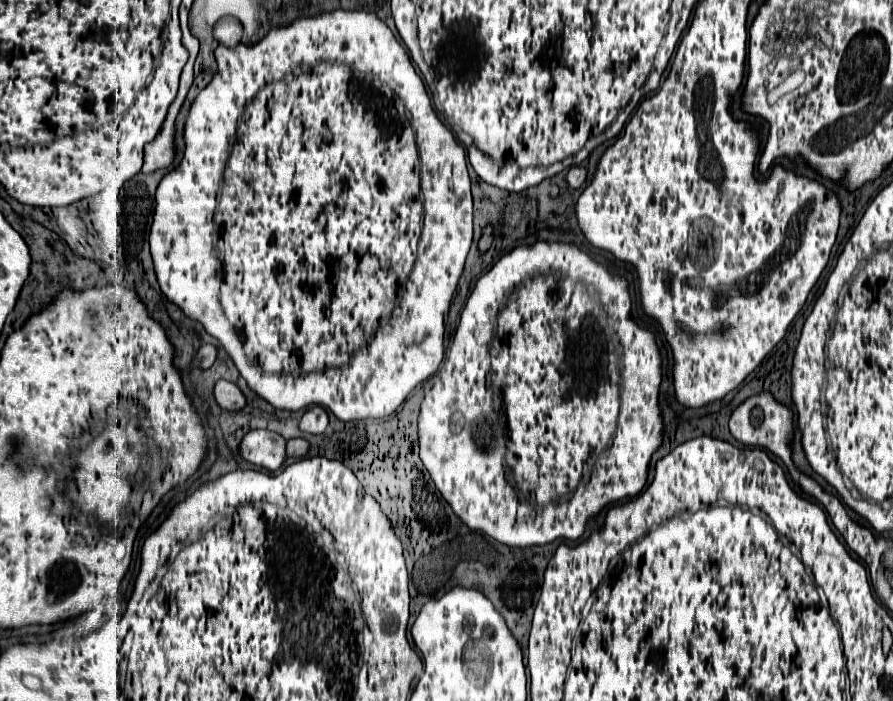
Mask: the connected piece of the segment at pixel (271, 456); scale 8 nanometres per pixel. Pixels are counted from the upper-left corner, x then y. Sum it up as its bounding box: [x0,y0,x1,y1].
[238,431,286,471]

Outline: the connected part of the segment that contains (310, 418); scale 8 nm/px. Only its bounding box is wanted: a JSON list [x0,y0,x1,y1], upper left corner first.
[300,407,328,435]

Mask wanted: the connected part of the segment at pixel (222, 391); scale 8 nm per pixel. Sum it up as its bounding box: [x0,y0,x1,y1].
[214,381,246,411]

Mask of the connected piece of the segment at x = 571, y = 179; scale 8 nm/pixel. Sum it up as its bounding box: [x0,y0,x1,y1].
[566,167,586,189]

